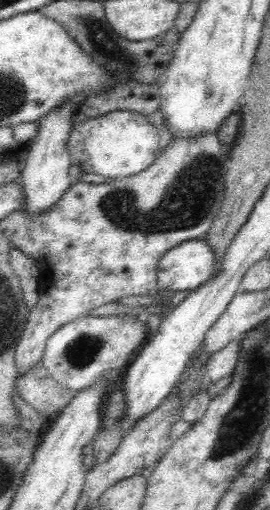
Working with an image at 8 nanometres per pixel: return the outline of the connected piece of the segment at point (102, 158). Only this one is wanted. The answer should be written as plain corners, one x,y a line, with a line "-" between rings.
129,110
88,118
81,124
74,124
71,130
68,143
72,166
79,167
82,174
101,174
109,180
138,174
155,162
160,130
145,115

